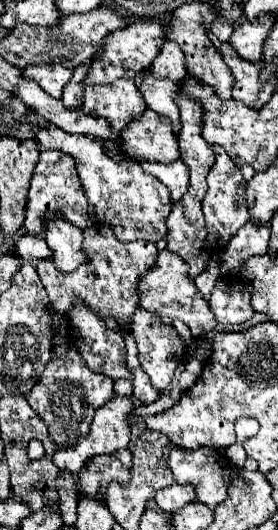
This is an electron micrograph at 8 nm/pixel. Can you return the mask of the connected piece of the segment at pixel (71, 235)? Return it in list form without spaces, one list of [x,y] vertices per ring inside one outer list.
[[[53,221],[53,225],[49,225],[49,233],[45,233],[45,241],[53,251],[51,261],[61,273],[71,273],[89,261],[89,255],[81,245],[83,231],[69,225],[69,221]]]

